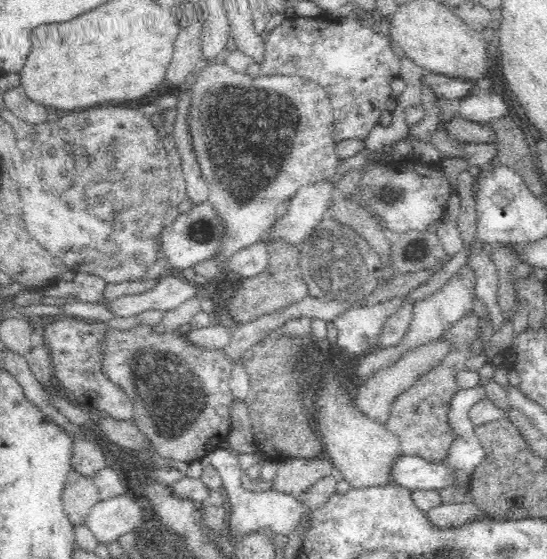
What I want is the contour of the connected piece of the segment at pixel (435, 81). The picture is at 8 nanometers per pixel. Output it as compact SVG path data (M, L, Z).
M429 72L421 76L421 83L433 90L438 99L457 101L470 96L470 90L476 80L465 80L465 78L450 78L443 74Z

